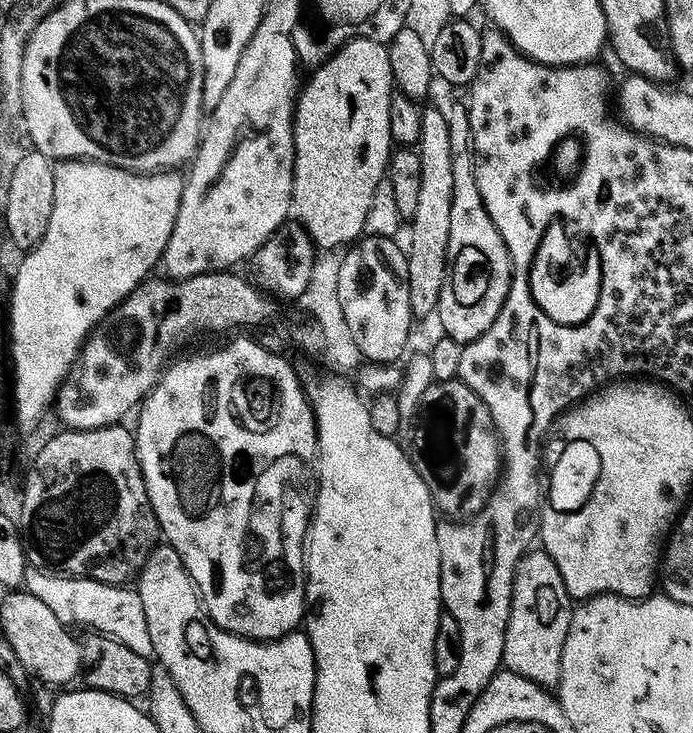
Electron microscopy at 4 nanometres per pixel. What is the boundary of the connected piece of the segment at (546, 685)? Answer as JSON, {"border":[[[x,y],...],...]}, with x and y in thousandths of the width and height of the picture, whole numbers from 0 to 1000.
{"border":[[[779,775],[773,786],[773,820],[768,824],[768,835],[749,842],[747,855],[736,873],[730,906],[745,921],[758,922],[786,941],[802,941],[814,928],[814,894],[820,889],[820,872],[828,868],[834,835],[825,831],[825,804],[814,793],[807,775]]]}

